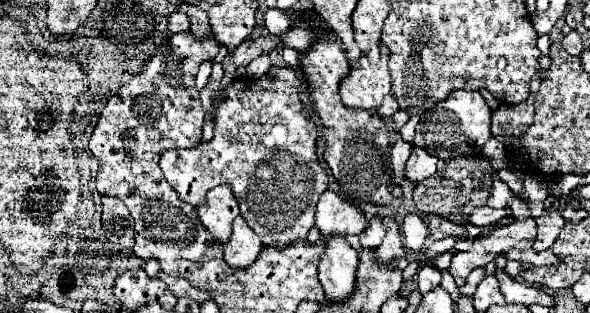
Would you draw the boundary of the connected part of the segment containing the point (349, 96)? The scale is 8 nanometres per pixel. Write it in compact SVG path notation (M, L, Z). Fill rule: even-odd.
M381 44L379 64L371 64L367 56L361 58L361 66L349 72L349 78L341 82L343 104L351 110L375 110L381 118L389 118L397 112L395 96L391 94L389 76L389 50Z

